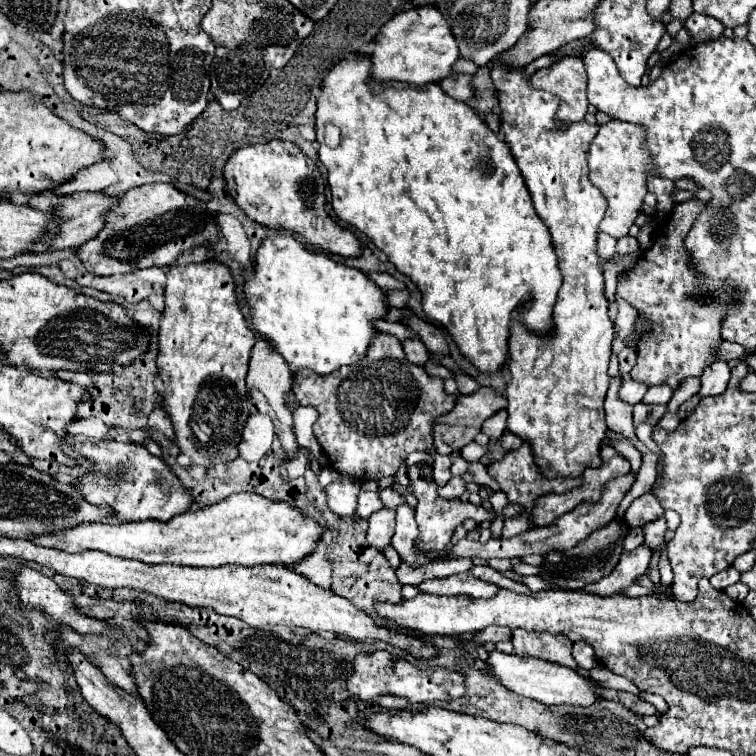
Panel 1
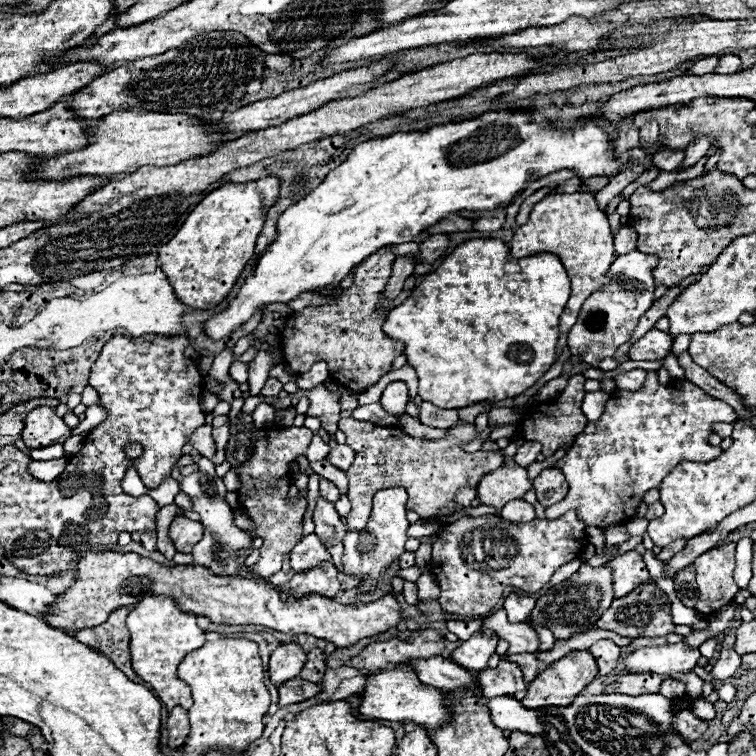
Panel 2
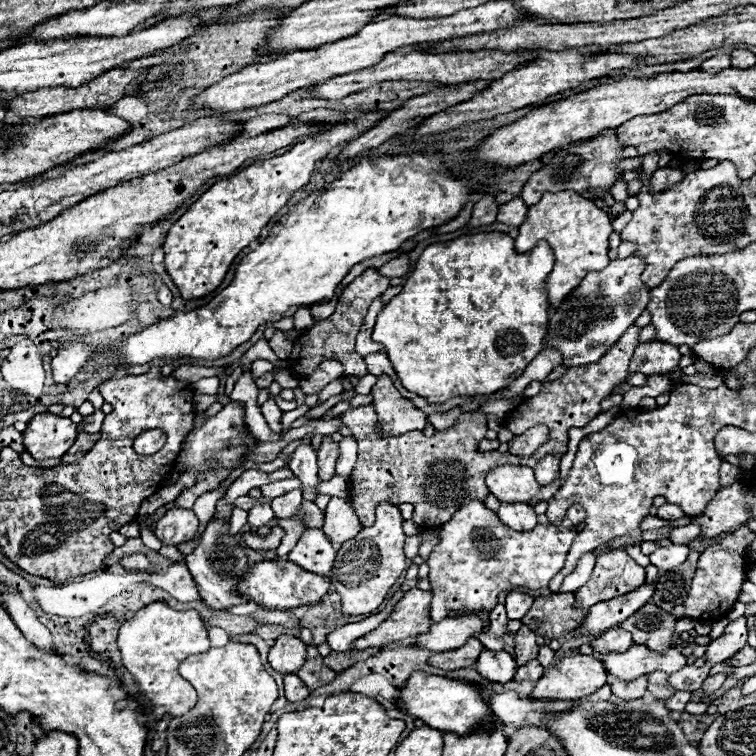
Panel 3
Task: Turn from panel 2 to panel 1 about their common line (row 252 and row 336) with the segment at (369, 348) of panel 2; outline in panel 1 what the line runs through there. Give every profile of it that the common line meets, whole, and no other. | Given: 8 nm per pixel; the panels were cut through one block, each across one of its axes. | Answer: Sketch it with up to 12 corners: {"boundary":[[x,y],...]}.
{"boundary":[[382,332],[364,360],[296,370],[338,472],[394,478],[456,396]]}

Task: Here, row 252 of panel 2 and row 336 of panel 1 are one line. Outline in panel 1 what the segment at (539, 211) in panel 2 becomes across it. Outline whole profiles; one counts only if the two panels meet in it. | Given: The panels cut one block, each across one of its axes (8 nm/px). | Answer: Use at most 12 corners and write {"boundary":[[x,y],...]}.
{"boundary":[[494,64],[548,226],[554,338],[514,312],[506,428],[544,476],[598,468],[614,326],[588,180],[598,124]]}

